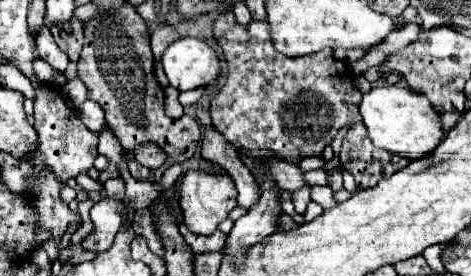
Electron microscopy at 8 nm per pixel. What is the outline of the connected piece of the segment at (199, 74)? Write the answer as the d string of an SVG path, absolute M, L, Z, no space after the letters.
M196 37L176 39L164 51L162 67L168 83L178 91L206 87L220 73L220 63L214 49Z

